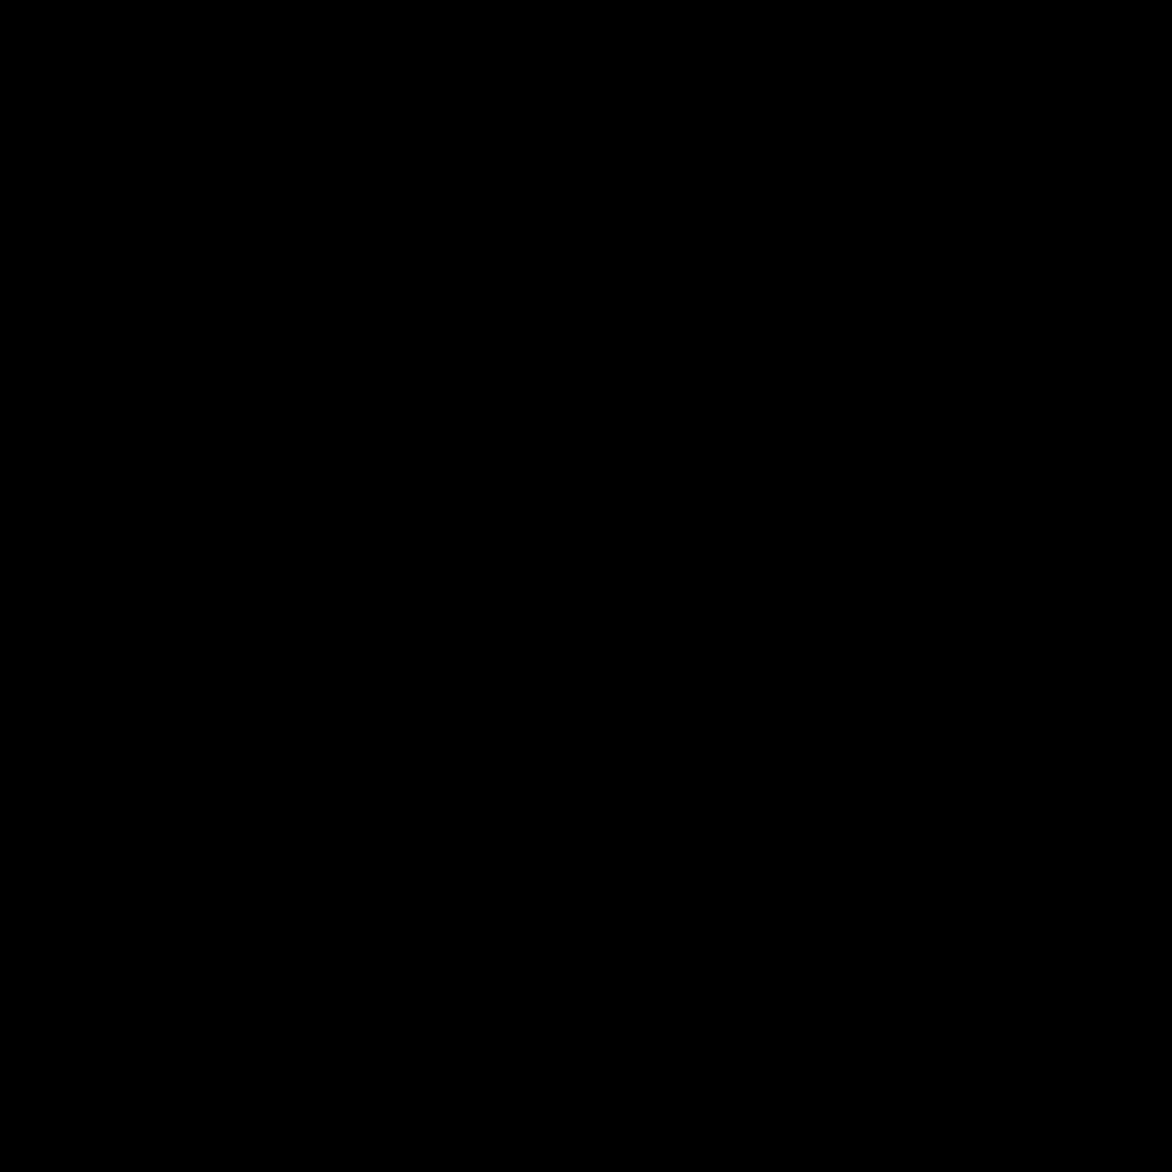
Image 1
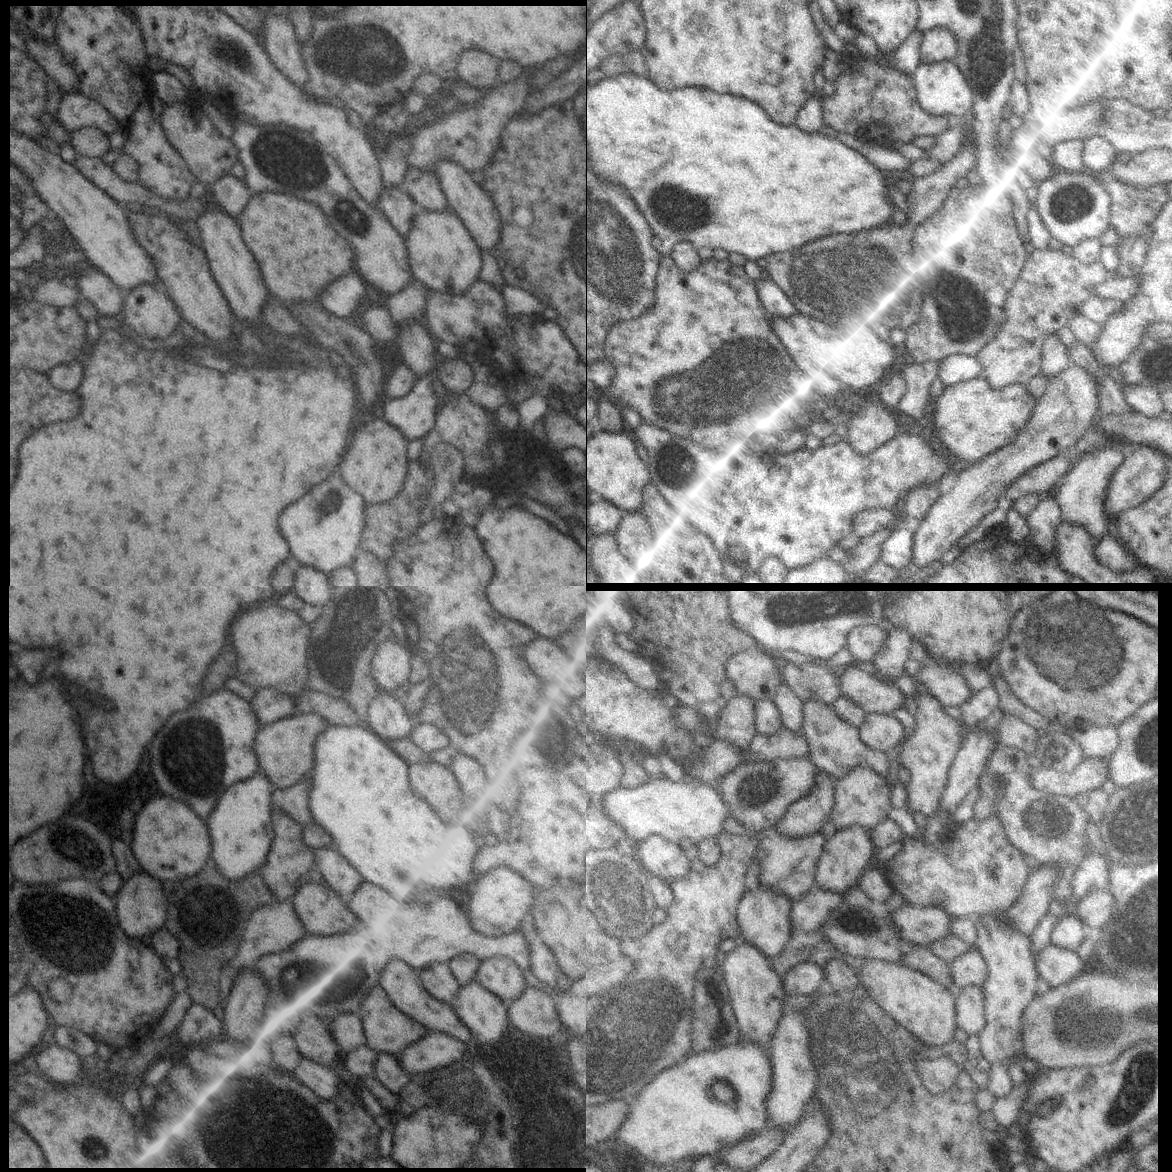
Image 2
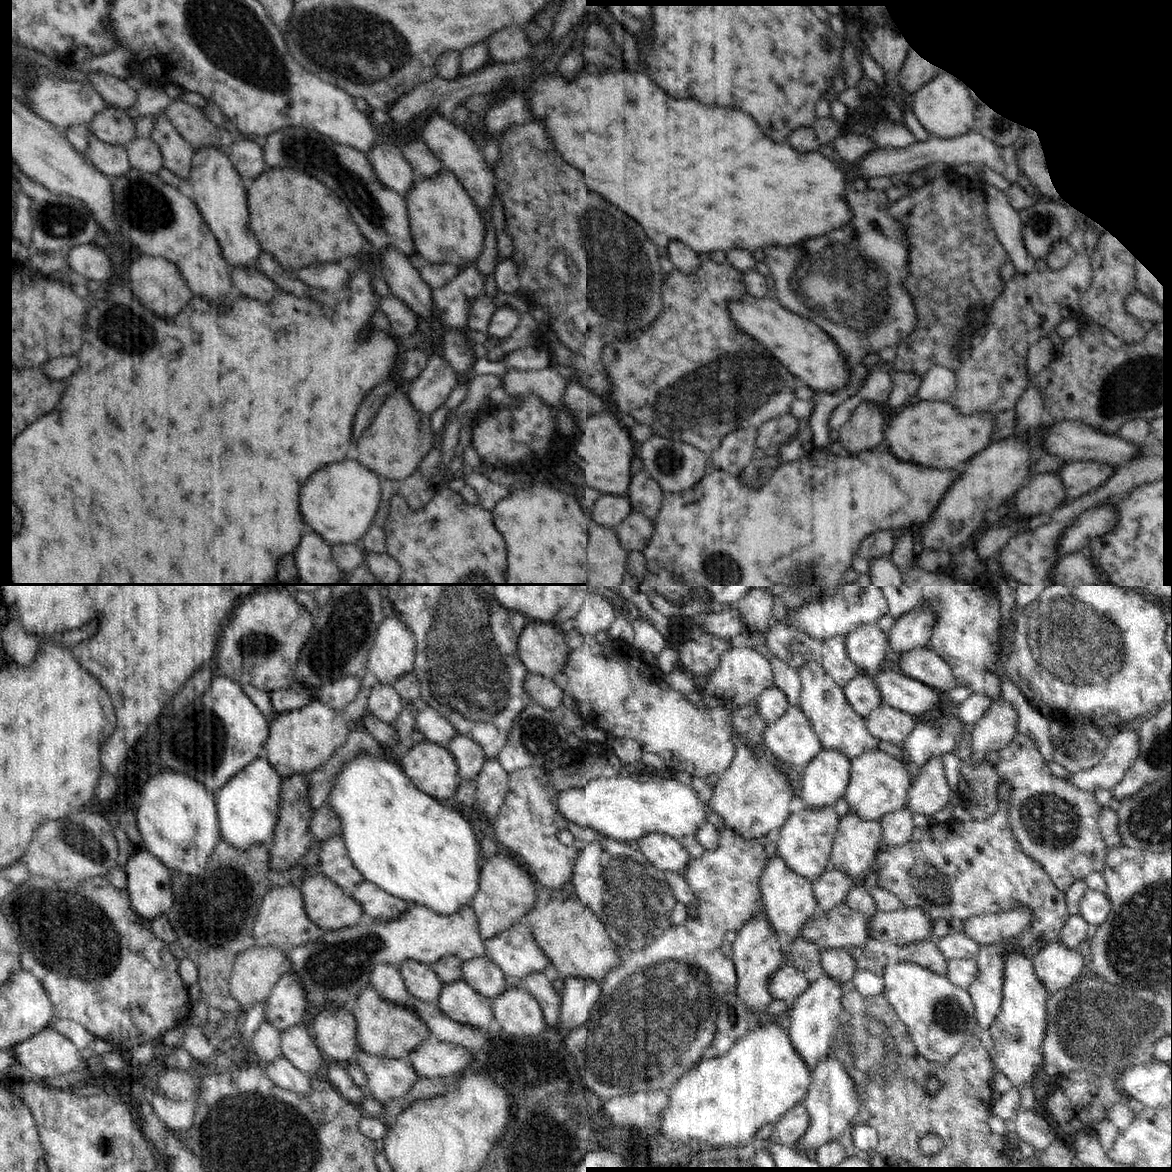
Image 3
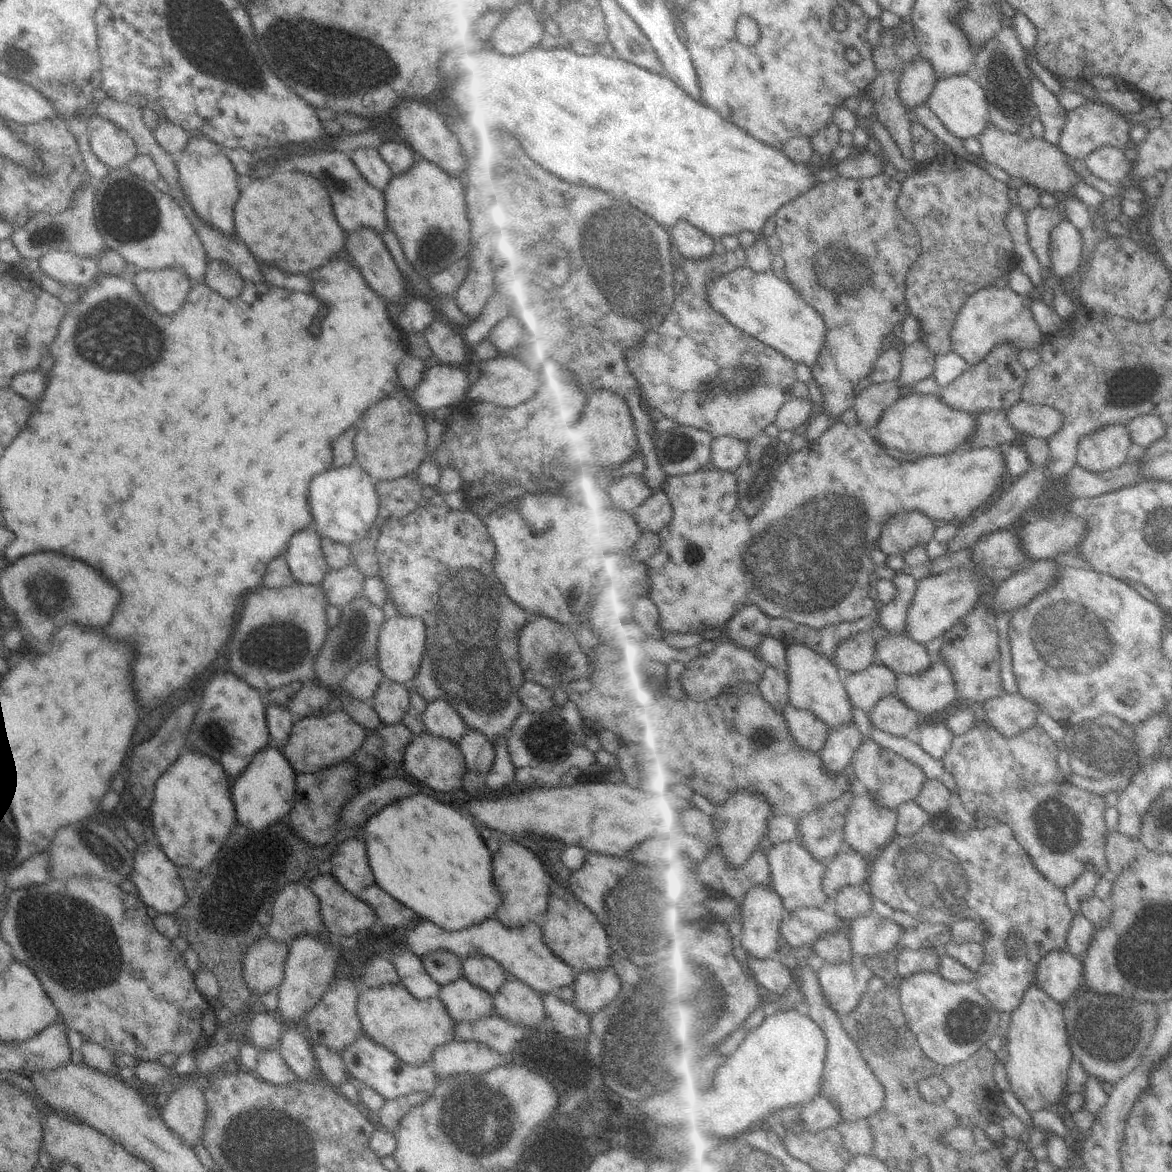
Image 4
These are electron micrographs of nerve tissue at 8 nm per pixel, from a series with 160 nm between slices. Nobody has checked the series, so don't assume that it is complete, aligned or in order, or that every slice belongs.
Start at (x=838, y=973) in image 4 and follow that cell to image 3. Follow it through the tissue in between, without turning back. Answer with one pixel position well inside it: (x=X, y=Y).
(x=815, y=1016)

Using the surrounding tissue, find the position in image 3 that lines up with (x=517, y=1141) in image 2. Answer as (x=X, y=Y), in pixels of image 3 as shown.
(x=502, y=1151)

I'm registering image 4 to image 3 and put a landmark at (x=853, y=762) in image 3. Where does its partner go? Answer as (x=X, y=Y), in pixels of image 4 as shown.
(x=854, y=762)

